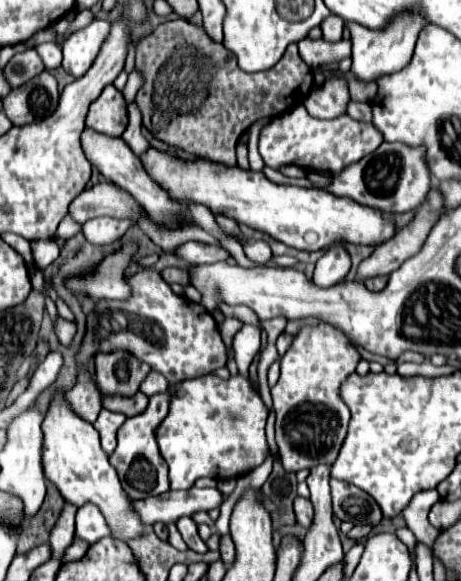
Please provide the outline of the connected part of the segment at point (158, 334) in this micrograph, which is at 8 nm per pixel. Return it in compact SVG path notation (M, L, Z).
M140 270L130 282L134 288L132 298L98 302L96 310L88 316L84 346L78 354L80 364L86 364L88 358L98 352L122 348L162 372L170 384L226 366L226 346L218 324L202 304L176 296L156 270Z

